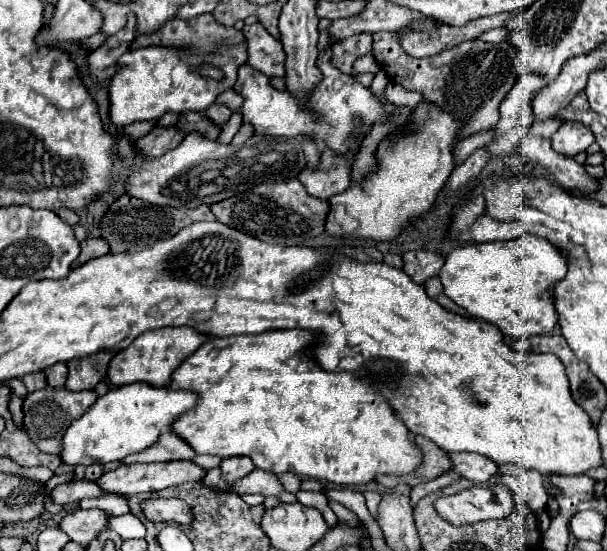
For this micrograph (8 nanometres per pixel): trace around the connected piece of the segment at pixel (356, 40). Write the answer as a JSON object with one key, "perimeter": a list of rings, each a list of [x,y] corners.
{"perimeter":[[[360,33],[360,35],[352,35],[344,41],[336,41],[332,45],[332,63],[346,75],[352,75],[352,67],[354,61],[366,53],[372,51],[372,35],[370,33]]]}

